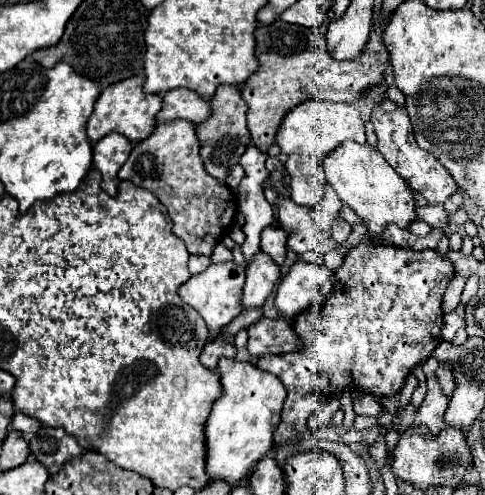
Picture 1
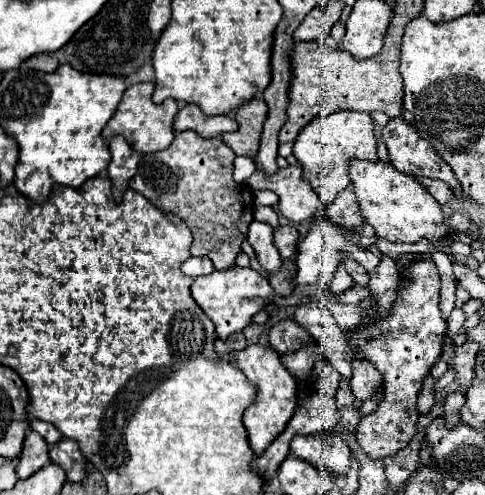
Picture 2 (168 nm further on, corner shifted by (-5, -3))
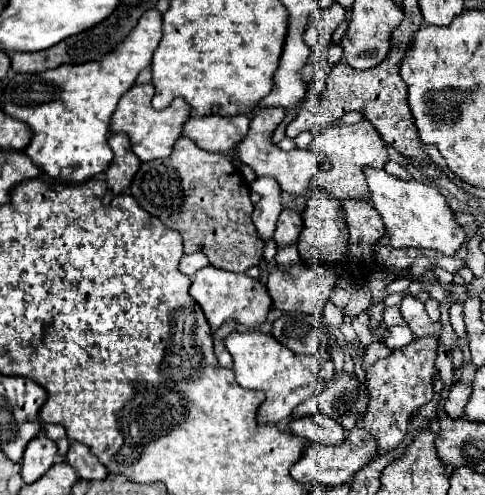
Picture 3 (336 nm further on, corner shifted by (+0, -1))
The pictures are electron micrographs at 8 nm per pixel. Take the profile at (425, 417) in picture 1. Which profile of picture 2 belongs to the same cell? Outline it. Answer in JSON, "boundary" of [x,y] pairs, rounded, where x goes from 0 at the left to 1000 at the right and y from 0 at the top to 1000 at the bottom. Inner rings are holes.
{"boundary":[[[930,792],[918,812],[913,812],[913,848],[922,857],[922,865],[938,865],[951,848],[946,848],[946,828],[959,816],[959,796],[955,792]]]}

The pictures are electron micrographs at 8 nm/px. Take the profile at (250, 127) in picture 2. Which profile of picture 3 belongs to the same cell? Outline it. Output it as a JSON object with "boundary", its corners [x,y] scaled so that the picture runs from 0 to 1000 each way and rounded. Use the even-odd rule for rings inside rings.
{"boundary":[[[544,218],[532,222],[515,246],[515,267],[491,295],[491,319],[507,327],[520,343],[528,343],[528,356],[565,356],[573,360],[573,372],[586,388],[598,388],[606,396],[623,396],[639,380],[639,364],[656,352],[656,307],[631,299],[631,303],[598,303],[581,307],[569,291],[561,291],[561,271],[569,255],[581,246],[590,222],[581,218]]]}

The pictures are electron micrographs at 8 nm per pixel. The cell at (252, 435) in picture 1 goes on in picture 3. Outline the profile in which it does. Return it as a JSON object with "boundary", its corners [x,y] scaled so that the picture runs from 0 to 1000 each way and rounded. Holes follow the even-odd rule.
{"boundary":[[[532,667],[520,671],[478,671],[466,683],[466,703],[482,723],[487,772],[495,780],[520,780],[524,788],[544,790],[548,808],[532,828],[532,848],[573,857],[586,844],[598,844],[606,824],[664,788],[664,764],[643,747],[647,719],[614,719],[577,691],[561,675],[544,675]]]}

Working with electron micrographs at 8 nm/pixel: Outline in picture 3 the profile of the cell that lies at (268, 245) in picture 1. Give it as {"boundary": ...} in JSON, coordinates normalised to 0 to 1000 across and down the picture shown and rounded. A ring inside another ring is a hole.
{"boundary":[[[586,420],[581,432],[573,436],[573,453],[569,453],[569,469],[565,469],[565,485],[573,497],[590,497],[614,485],[623,469],[623,436],[610,424],[594,424]]]}

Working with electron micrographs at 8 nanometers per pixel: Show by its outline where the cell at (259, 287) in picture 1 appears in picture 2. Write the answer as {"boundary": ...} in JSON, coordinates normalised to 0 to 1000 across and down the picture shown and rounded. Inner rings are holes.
{"boundary":[[[522,448],[513,453],[509,485],[526,505],[534,533],[555,549],[555,558],[567,558],[579,545],[584,525],[563,493],[563,461],[542,448]]]}

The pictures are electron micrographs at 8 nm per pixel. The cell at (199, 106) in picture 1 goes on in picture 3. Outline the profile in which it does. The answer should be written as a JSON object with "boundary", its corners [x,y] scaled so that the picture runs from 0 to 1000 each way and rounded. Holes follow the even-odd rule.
{"boundary":[[[392,234],[379,251],[379,275],[400,283],[416,303],[458,311],[478,323],[487,315],[487,295],[515,263],[511,234]]]}

